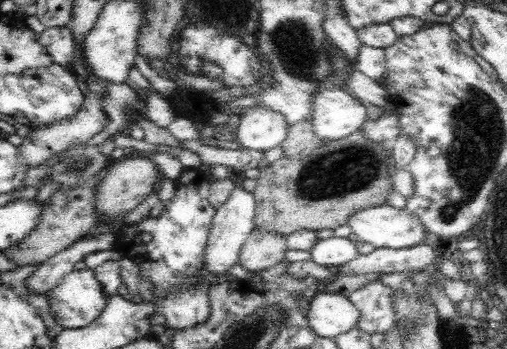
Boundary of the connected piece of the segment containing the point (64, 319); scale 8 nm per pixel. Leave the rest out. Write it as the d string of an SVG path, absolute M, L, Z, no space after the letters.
M71 271L63 276L63 280L57 288L47 293L49 312L60 329L79 329L89 325L91 321L103 311L108 301L104 299L102 286L93 277L94 271Z

